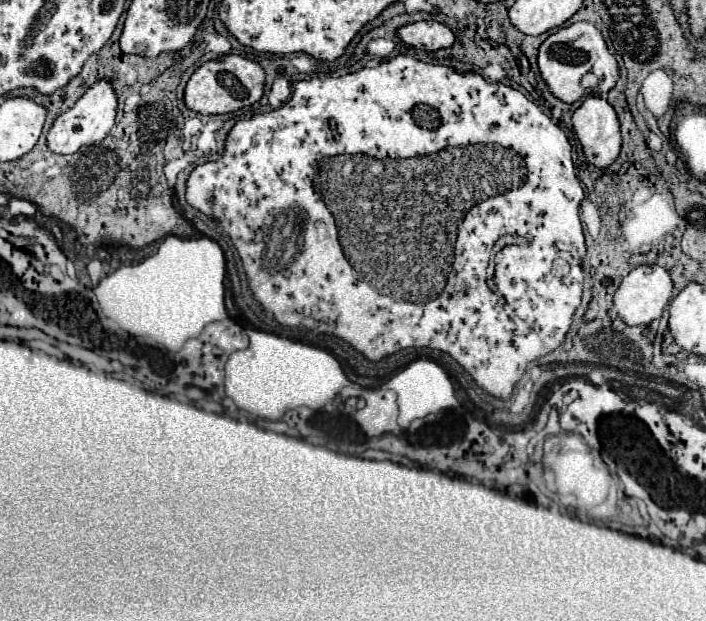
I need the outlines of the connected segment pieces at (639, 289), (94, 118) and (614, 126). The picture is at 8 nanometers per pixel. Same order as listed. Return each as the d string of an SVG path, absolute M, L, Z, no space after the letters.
M639 266L635 270L631 270L623 280L619 290L615 292L615 310L621 316L621 320L629 326L641 326L641 324L649 324L657 318L661 318L665 306L669 304L673 296L673 282L671 276L665 268L661 266Z
M99 80L91 88L87 88L87 92L75 102L73 108L69 108L53 122L47 134L47 144L57 154L73 154L81 146L91 146L95 142L101 142L115 126L115 116L117 116L117 94L113 90L113 84L111 80Z
M587 96L585 102L573 114L573 130L583 146L583 152L589 164L597 168L607 168L609 164L613 164L613 160L617 160L621 152L621 128L619 128L617 112L605 98Z

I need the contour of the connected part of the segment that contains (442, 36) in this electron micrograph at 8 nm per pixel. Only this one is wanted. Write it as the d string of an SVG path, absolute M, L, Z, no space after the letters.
M415 22L397 30L397 36L419 50L437 52L441 48L451 48L455 44L455 34L449 26L441 22Z

